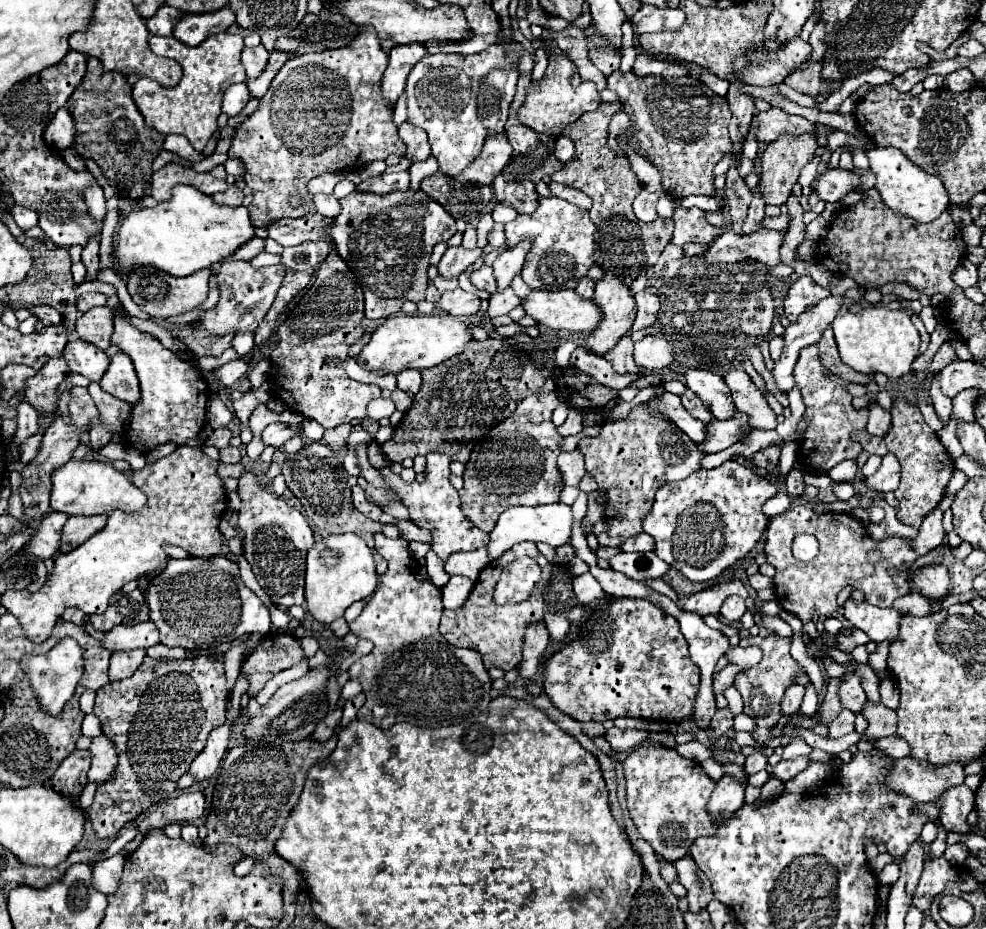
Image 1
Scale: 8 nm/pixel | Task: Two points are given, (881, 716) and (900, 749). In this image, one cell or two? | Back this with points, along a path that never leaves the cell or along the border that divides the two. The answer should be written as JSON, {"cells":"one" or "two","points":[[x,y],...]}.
{"cells":"two","points":[[874,750],[873,741],[875,739],[890,737],[896,734]]}

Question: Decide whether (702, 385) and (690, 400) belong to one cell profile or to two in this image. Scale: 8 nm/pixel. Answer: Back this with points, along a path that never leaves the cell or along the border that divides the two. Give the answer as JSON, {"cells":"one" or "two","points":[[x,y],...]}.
{"cells":"two","points":[[688,388],[691,391],[693,391],[693,393],[696,393],[706,404],[708,404],[708,406],[711,408],[711,411],[713,412],[714,418]]}

